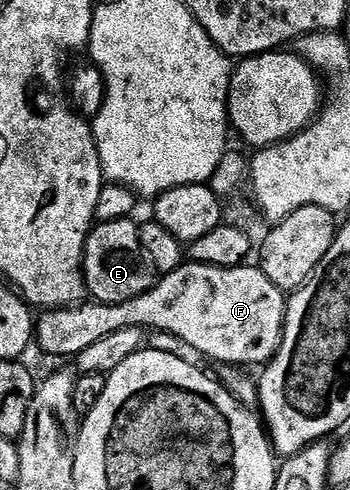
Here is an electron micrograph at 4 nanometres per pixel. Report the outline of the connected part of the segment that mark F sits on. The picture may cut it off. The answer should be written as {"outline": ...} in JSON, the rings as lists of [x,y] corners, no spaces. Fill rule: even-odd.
{"outline":[[[184,262],[177,270],[166,273],[148,292],[129,302],[120,304],[84,302],[70,308],[44,311],[38,317],[35,326],[35,340],[51,356],[74,358],[81,354],[81,350],[89,350],[89,346],[101,342],[101,338],[109,338],[109,334],[117,330],[156,328],[159,332],[168,332],[169,335],[176,336],[193,351],[200,352],[201,355],[208,356],[219,364],[227,364],[223,366],[245,366],[241,364],[266,366],[275,357],[281,344],[288,297],[280,288],[273,286],[273,282],[269,282],[262,268],[247,267],[218,268],[212,264]]]}

